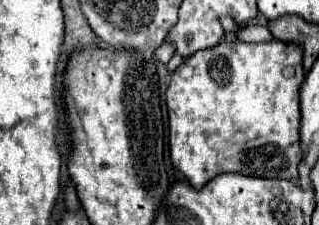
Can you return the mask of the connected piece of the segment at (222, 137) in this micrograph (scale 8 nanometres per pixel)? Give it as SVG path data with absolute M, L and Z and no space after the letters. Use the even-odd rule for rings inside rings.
M280 40L264 44L220 42L210 50L194 52L174 70L166 90L166 106L170 118L170 160L174 168L180 170L196 190L224 172L276 178L284 166L284 178L296 178L300 162L298 88L302 80L302 48L298 44L286 44ZM286 66L296 70L292 78L282 74Z

